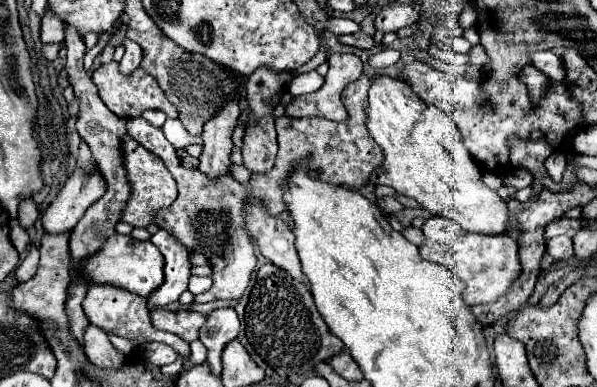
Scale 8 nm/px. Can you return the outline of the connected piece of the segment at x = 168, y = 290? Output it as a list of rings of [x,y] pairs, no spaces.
[[[159,230],[151,236],[153,244],[159,246],[165,256],[165,282],[149,296],[149,308],[165,308],[179,300],[187,290],[191,276],[191,248],[181,244],[169,230]]]

